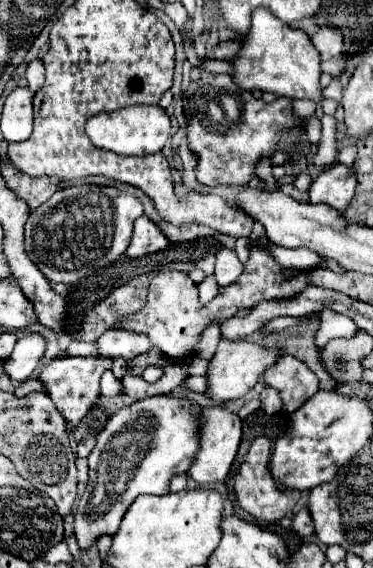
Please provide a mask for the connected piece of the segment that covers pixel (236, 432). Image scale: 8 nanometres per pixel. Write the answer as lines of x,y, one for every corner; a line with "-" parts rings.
206,407
202,415
204,415
204,421
202,421
202,433
200,433
200,451
194,459
188,475
200,487
212,487
216,483
222,483
230,473
232,461
234,461
238,445
240,445
242,421
238,415
234,415
222,407

